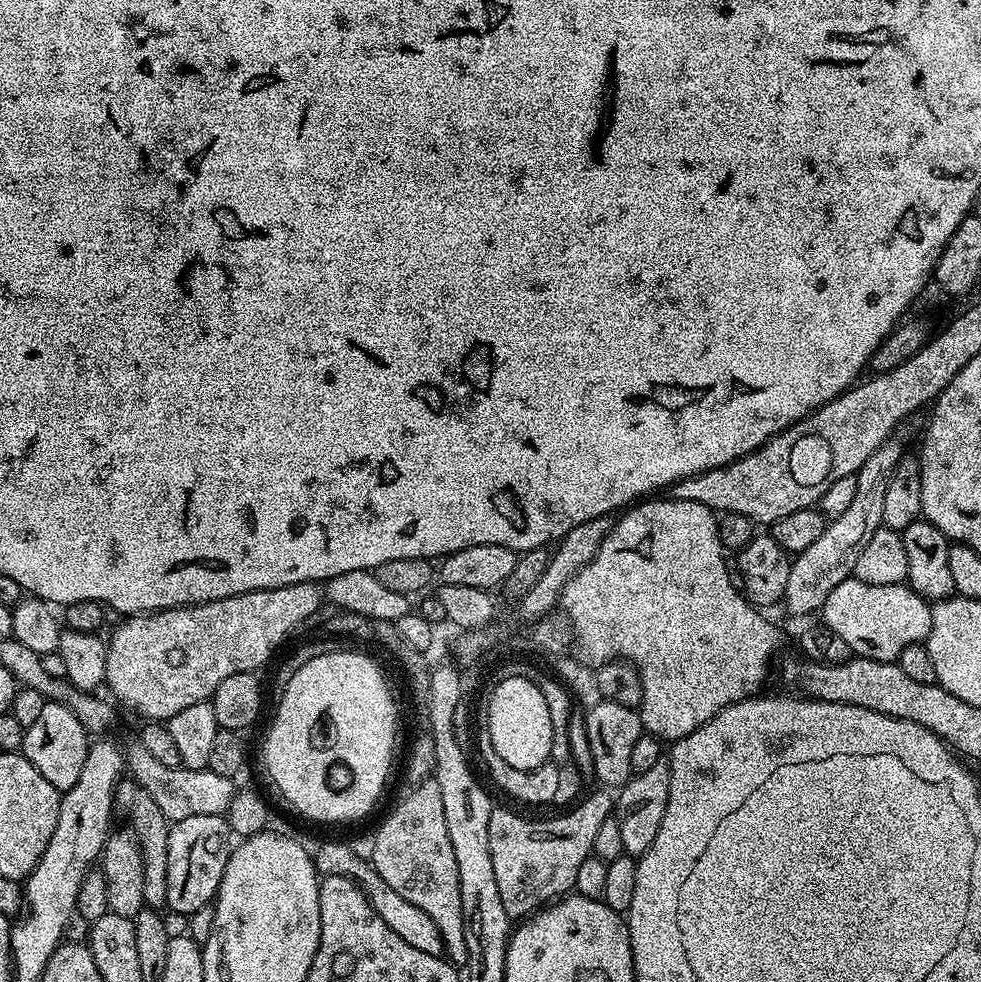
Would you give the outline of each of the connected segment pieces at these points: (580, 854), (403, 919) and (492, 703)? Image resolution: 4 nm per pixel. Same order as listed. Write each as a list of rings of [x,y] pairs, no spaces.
[[[608,790],[600,791],[604,792],[596,792],[593,796],[588,797],[585,795],[575,807],[568,810],[573,810],[573,812],[568,812],[565,816],[556,816],[553,820],[527,820],[526,817],[519,816],[516,812],[507,812],[506,809],[500,808],[500,806],[493,807],[492,813],[490,814],[490,859],[494,862],[494,882],[498,882],[498,894],[502,894],[502,906],[506,906],[506,914],[509,918],[527,918],[533,915],[537,910],[553,903],[557,898],[563,897],[565,894],[571,893],[573,889],[575,889],[576,879],[578,878],[578,866],[582,866],[582,862],[586,862],[586,858],[592,855],[594,837],[602,827],[602,822],[606,822],[610,819],[614,812],[613,793]]]
[[[324,844],[317,852],[314,852],[314,863],[317,873],[324,876],[345,876],[360,885],[370,906],[390,926],[390,930],[394,930],[394,934],[398,934],[398,938],[402,938],[402,942],[410,942],[410,946],[414,946],[414,950],[422,950],[422,954],[438,957],[445,955],[444,939],[430,918],[430,914],[418,910],[418,906],[414,906],[414,902],[406,902],[406,898],[402,898],[402,894],[398,894],[398,890],[390,890],[390,886],[386,886],[386,882],[376,873],[371,863],[365,857],[363,860],[354,849],[347,848],[344,844]]]
[[[506,678],[500,680],[498,686],[491,688],[487,694],[486,719],[490,742],[494,742],[494,750],[498,750],[498,755],[518,770],[534,770],[549,763],[552,754],[552,723],[546,698],[542,698],[542,690],[538,690],[534,682],[526,682],[526,678]]]

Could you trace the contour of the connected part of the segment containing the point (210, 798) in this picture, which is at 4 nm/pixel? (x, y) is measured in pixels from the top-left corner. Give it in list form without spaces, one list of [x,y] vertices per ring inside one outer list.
[[[139,742],[133,743],[126,752],[126,768],[131,779],[140,784],[150,798],[154,798],[154,806],[162,810],[162,814],[169,822],[175,822],[182,818],[190,818],[194,814],[214,814],[224,816],[228,807],[238,791],[237,785],[222,774],[214,774],[206,768],[185,768],[183,766],[165,766],[158,762],[158,758],[150,755],[150,750],[142,746]]]

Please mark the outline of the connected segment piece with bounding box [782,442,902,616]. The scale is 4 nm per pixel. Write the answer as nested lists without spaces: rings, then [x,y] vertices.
[[[895,442],[883,444],[880,449],[860,467],[855,478],[858,491],[850,502],[846,514],[838,514],[838,518],[828,520],[814,546],[806,546],[792,561],[790,579],[786,582],[786,594],[782,601],[792,616],[808,616],[811,612],[819,613],[824,607],[826,598],[830,598],[830,590],[838,586],[838,582],[849,579],[854,570],[854,562],[858,562],[858,554],[862,554],[862,546],[870,542],[870,534],[882,527],[882,506],[886,499],[886,486],[890,486],[890,478],[896,472],[902,449]]]

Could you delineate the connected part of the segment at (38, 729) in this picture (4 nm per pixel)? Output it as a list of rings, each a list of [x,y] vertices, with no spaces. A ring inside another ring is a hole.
[[[47,702],[34,724],[24,729],[22,754],[32,763],[34,770],[38,770],[38,774],[42,774],[42,778],[46,778],[46,782],[50,782],[50,786],[62,794],[70,790],[74,782],[78,782],[82,766],[86,763],[89,743],[89,732],[65,704]]]

